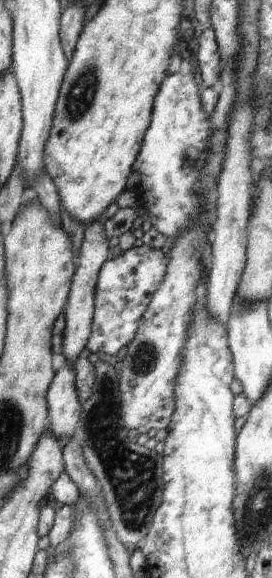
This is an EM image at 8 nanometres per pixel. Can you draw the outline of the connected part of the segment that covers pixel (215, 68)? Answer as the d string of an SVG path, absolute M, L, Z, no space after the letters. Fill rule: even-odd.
M209 26L200 37L199 52L197 54L199 72L202 73L203 83L207 87L215 86L215 82L217 82L217 78L219 78L222 72L222 58L215 41L214 31Z

